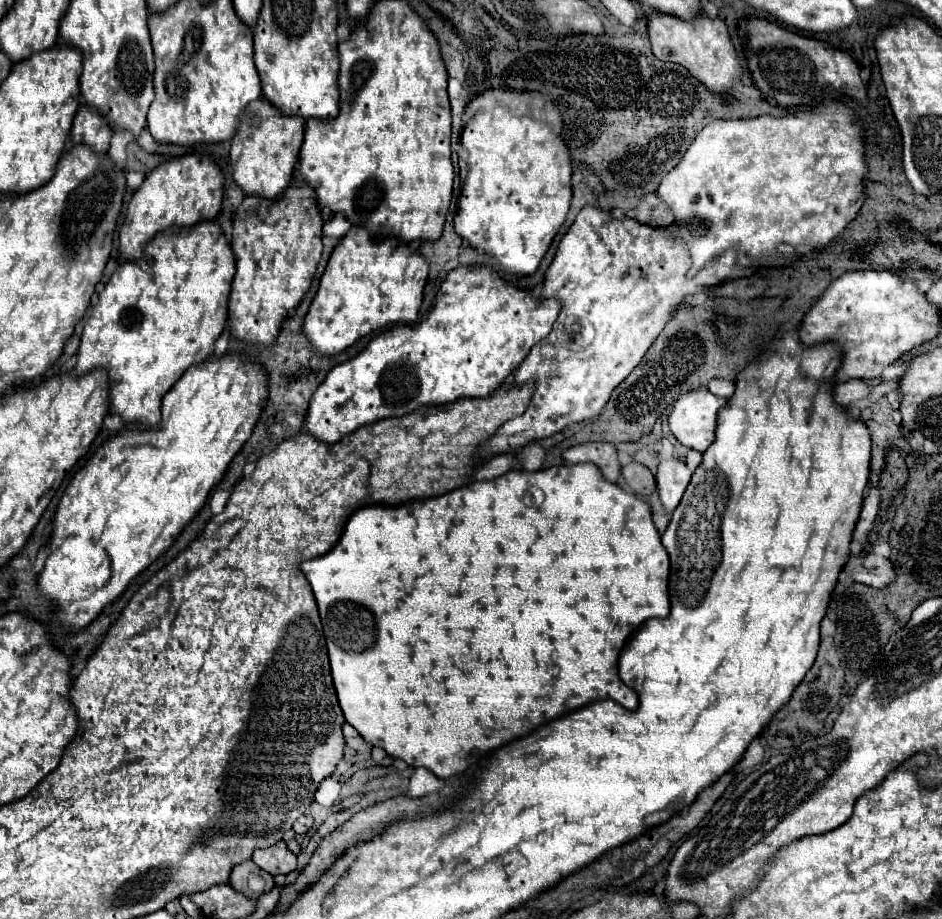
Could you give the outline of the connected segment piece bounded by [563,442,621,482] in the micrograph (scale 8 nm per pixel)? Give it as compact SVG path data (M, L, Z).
M589 442L573 446L567 452L563 452L563 458L567 464L581 464L581 462L597 464L609 482L617 482L621 478L621 464L617 460L617 450L613 444Z

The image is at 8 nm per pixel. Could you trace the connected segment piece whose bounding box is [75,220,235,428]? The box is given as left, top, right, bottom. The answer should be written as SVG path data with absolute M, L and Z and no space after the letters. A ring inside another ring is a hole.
M215 220L197 222L197 226L187 228L169 228L157 234L144 251L151 256L151 262L145 256L137 258L137 262L121 262L99 294L93 314L83 326L75 372L87 374L95 368L109 370L111 412L119 414L127 424L141 422L149 428L157 428L163 396L189 366L201 364L201 360L213 354L215 340L225 328L231 282L235 276L235 254Z

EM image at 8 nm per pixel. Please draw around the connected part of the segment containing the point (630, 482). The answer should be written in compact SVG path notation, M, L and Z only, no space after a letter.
M637 462L627 464L623 468L623 478L625 478L627 486L639 496L651 496L655 490L655 476L643 464L637 464Z

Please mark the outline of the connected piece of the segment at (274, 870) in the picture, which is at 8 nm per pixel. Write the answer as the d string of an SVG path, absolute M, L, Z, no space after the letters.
M281 840L281 842L273 844L273 846L257 848L253 852L253 862L261 870L277 876L277 874L289 874L289 872L293 872L295 866L297 866L297 856L287 848L285 840Z

